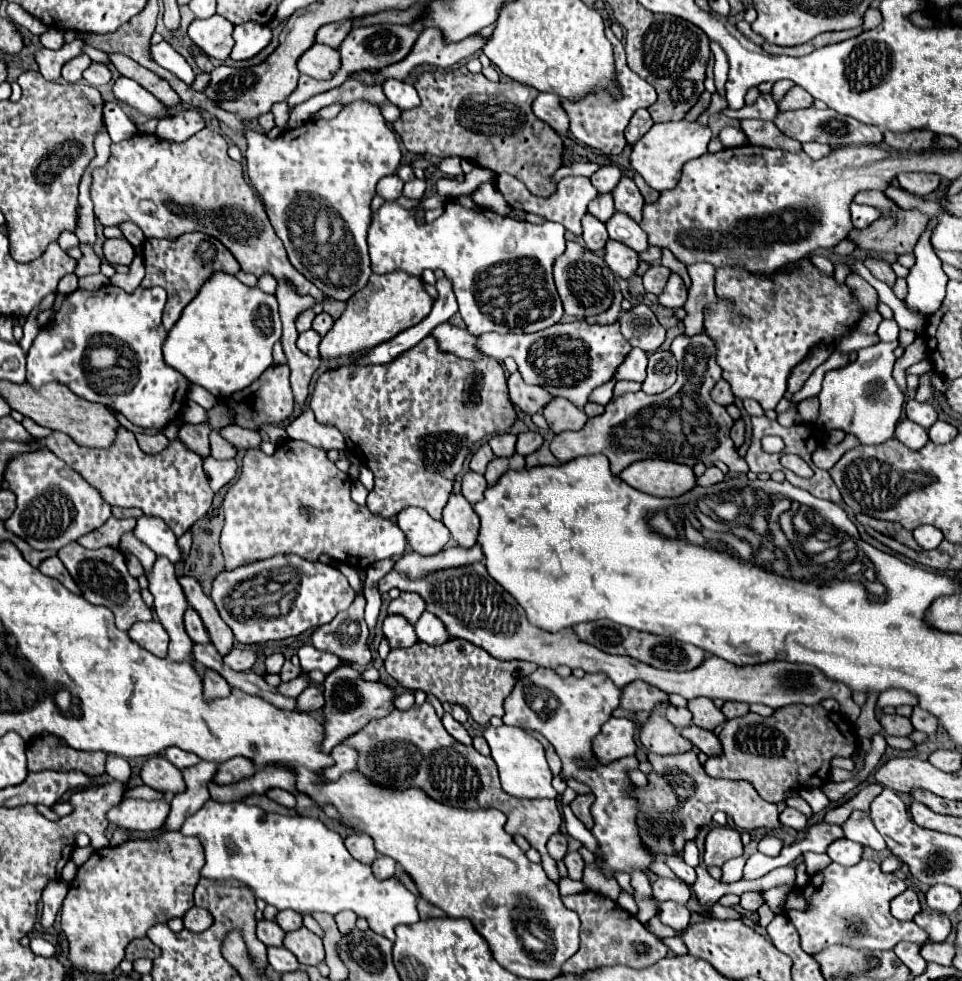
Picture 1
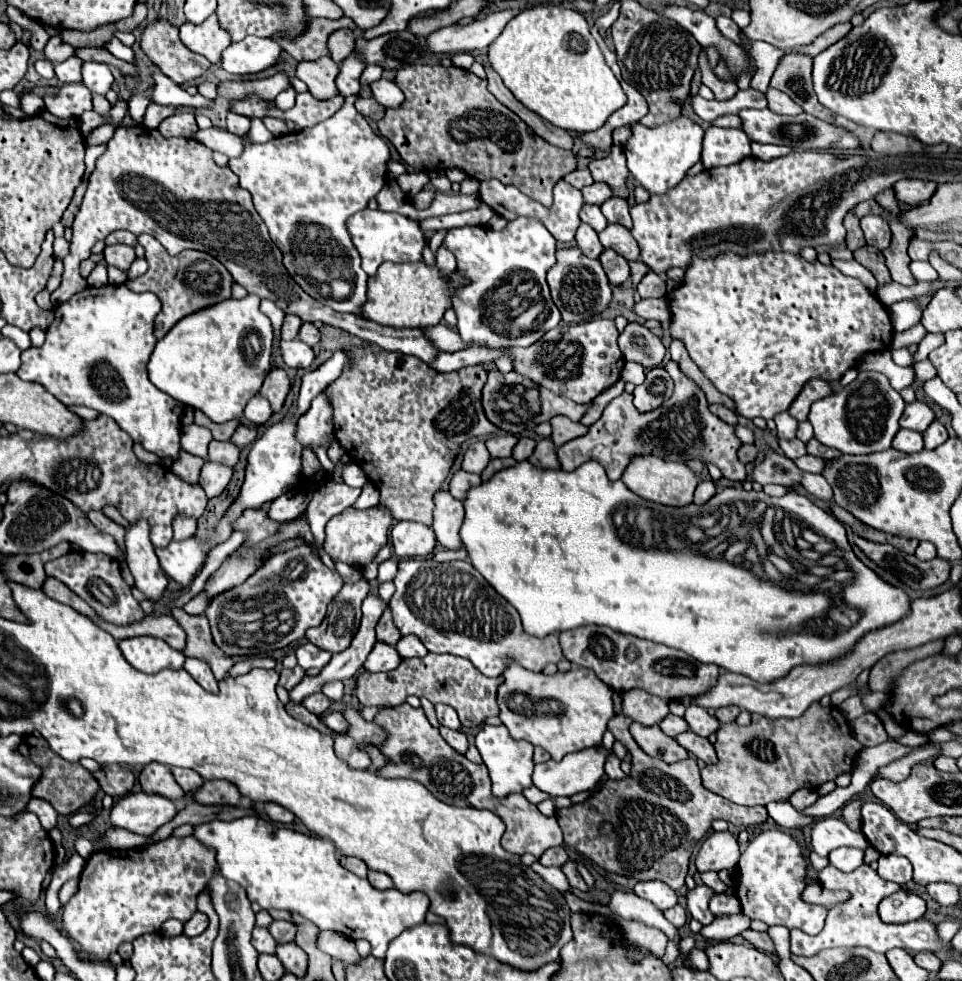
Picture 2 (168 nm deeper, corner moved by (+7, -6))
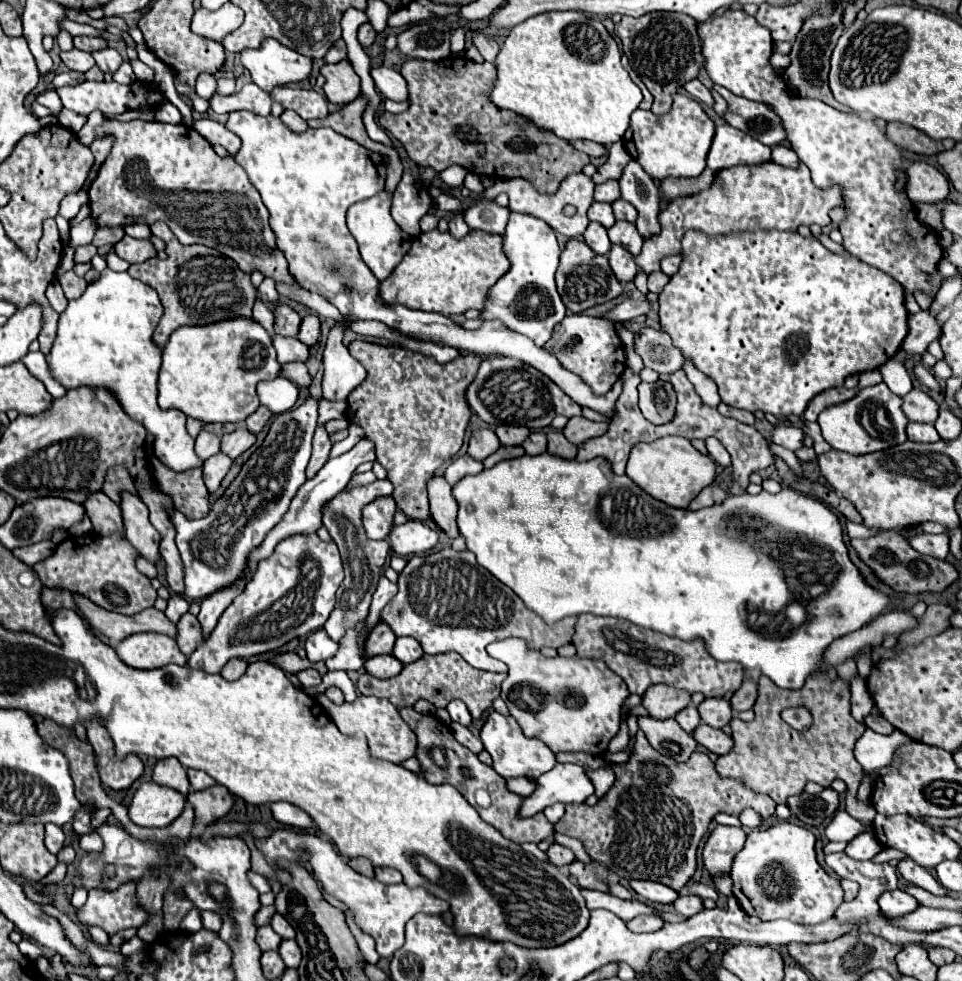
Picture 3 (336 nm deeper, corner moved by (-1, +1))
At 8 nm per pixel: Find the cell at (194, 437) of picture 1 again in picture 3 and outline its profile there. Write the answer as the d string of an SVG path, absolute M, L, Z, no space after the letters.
M156 456L150 458L150 466L158 486L172 498L174 508L180 510L186 518L196 520L204 518L210 510L210 492L202 480L202 468L186 470L186 472L172 472L160 464Z

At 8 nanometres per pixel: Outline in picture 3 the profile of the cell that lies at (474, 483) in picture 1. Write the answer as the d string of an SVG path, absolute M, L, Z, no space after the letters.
M464 454L464 456L460 456L460 458L456 458L456 460L452 460L448 464L448 468L444 472L444 478L446 478L448 484L454 486L462 476L466 476L466 474L478 474L478 472L482 472L482 468L484 468L482 462L478 462L478 460L470 458L468 454Z

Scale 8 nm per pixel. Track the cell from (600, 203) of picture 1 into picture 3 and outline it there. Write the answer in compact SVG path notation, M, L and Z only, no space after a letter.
M594 202L590 208L588 208L588 220L592 222L598 222L602 224L604 228L610 228L616 220L614 220L614 214L612 214L612 206L610 204L604 204L604 202Z

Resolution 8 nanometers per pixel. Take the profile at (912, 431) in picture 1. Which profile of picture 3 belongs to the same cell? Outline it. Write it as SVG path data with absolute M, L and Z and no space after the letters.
M910 422L906 428L906 434L908 434L908 440L912 440L912 442L938 442L940 440L940 436L932 424Z

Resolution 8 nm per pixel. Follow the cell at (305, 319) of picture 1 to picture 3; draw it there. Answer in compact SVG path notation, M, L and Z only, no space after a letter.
M276 306L274 308L274 332L280 336L296 336L300 328L300 316L290 306Z

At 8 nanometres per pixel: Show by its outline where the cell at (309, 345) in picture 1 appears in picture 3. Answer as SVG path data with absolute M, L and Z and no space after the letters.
M274 336L274 348L278 354L278 362L280 364L288 364L288 362L306 362L310 348L302 342L298 342L298 338L286 338L286 336Z

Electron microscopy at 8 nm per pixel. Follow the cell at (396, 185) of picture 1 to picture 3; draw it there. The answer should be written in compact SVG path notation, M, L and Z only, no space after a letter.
M404 174L398 188L394 190L394 200L392 200L392 218L396 224L404 230L410 232L410 236L420 234L420 218L428 214L432 208L432 200L426 192L426 188L412 176Z

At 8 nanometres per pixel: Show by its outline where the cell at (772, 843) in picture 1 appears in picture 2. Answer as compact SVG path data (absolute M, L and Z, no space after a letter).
M780 829L762 831L756 839L748 843L746 851L740 855L738 869L740 875L736 885L736 897L742 903L744 915L748 915L750 919L760 919L766 925L802 929L810 935L816 935L824 927L826 907L802 901L802 891L806 887L806 859L792 835Z

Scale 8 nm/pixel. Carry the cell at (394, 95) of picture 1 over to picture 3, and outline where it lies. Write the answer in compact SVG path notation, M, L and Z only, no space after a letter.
M378 66L378 68L372 68L370 74L376 82L376 90L384 98L390 98L396 102L402 102L408 98L408 86L406 86L406 80L400 76L400 72L386 66Z

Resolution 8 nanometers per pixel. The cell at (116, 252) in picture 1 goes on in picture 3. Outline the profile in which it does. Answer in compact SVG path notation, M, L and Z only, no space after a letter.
M124 236L114 246L114 252L128 264L140 264L140 262L146 262L156 256L156 248L152 246L150 240L136 240L130 236Z

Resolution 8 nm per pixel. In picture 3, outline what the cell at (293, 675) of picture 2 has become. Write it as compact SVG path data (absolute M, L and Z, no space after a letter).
M308 668L308 670L304 670L304 672L298 672L296 676L300 678L300 682L302 682L304 688L312 688L312 686L318 686L318 684L322 682L322 676L320 676L318 670L314 670L314 668Z

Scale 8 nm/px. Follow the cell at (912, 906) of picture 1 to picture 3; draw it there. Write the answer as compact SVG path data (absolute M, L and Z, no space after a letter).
M890 890L890 892L884 892L880 898L878 898L878 904L880 904L880 912L884 916L902 916L902 914L908 914L908 912L914 912L918 908L918 902L902 892L902 890Z

